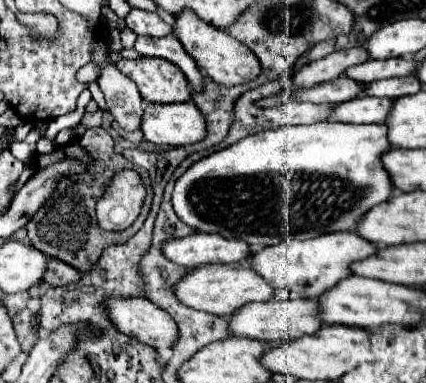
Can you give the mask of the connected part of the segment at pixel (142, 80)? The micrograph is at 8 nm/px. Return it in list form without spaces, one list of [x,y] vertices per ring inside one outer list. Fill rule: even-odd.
[[[141,56],[137,60],[121,58],[117,68],[137,84],[147,102],[171,104],[187,102],[191,98],[185,74],[169,60],[151,56]]]

